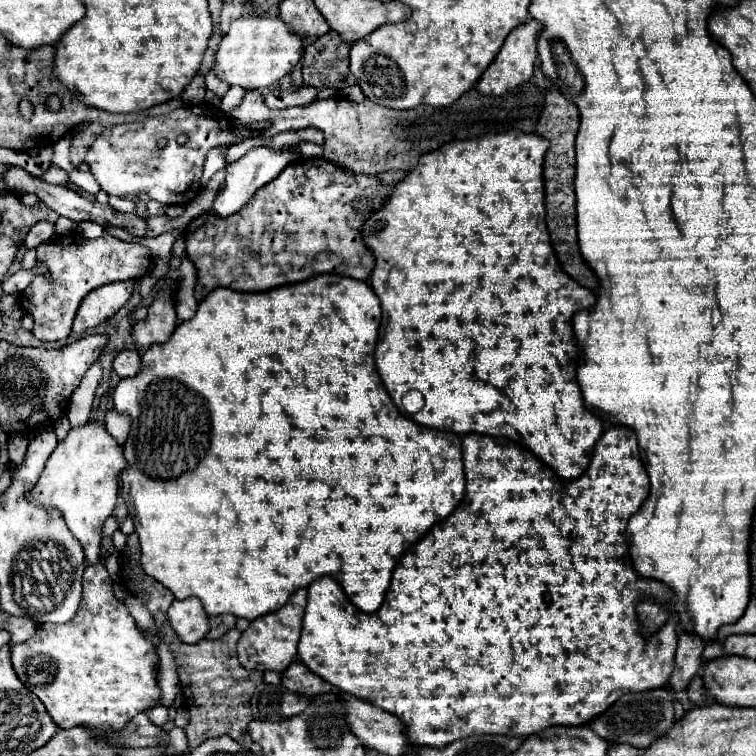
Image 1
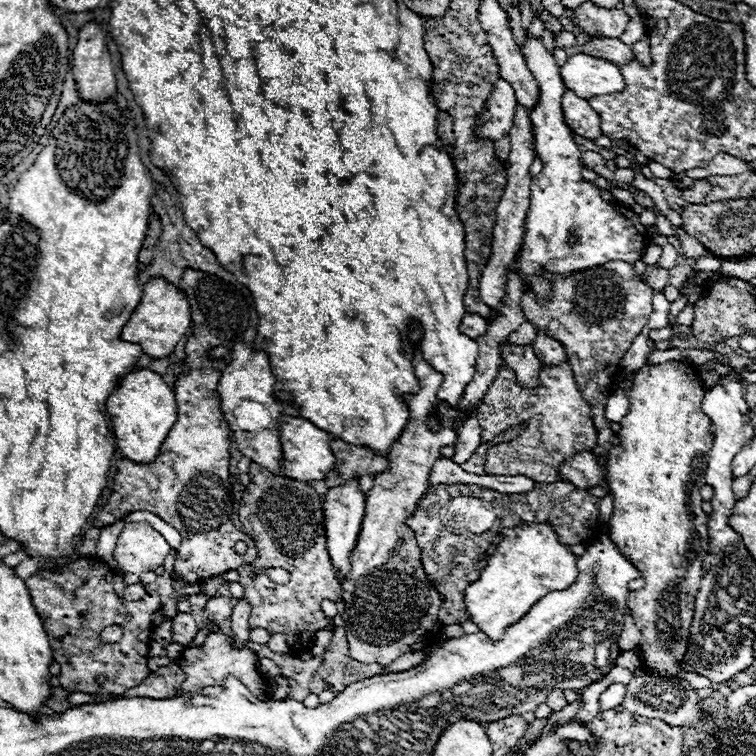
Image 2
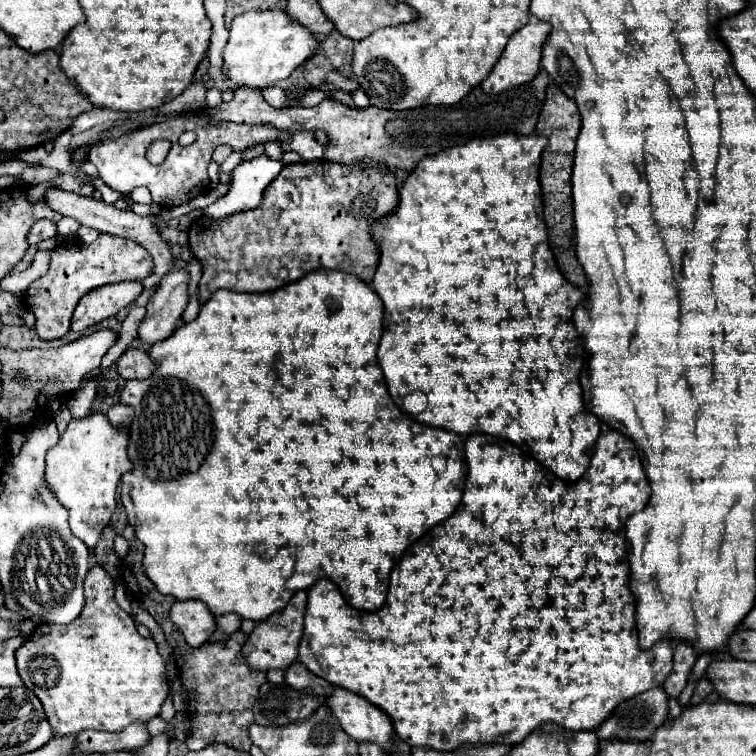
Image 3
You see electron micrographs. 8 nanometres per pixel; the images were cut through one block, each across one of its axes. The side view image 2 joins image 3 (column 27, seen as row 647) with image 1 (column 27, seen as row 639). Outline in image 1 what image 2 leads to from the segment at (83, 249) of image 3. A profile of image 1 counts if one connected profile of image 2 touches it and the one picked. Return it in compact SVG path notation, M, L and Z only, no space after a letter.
M74 230L66 236L52 238L50 242L44 242L36 248L38 252L38 262L42 262L50 278L36 274L30 286L24 290L24 300L20 300L20 306L32 314L34 318L34 328L32 334L38 340L66 340L72 322L76 316L76 310L82 302L82 298L104 284L112 282L122 282L122 280L136 280L148 274L152 266L152 256L150 250L138 242L124 242L116 236L100 236L94 240L88 240L82 236L80 230Z

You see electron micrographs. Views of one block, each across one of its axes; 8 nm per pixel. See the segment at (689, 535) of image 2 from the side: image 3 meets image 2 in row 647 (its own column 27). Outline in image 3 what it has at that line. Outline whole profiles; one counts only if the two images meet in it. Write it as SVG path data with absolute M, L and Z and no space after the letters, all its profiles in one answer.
M100 564L90 566L84 580L84 594L84 610L72 624L38 624L34 632L24 640L24 644L16 650L18 674L22 682L40 698L54 736L76 735L86 728L120 732L130 722L148 722L160 712L160 706L168 696L164 660L158 654L154 640L140 636L132 616L114 602L114 580Z

